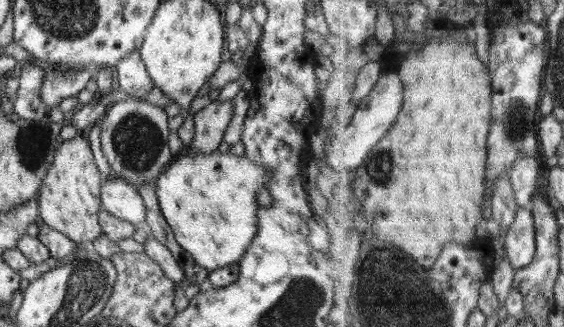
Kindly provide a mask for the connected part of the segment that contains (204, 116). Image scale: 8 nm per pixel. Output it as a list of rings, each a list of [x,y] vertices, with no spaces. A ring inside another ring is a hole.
[[[233,99],[211,101],[194,114],[195,135],[189,154],[209,154],[223,142],[223,134],[233,118]]]

